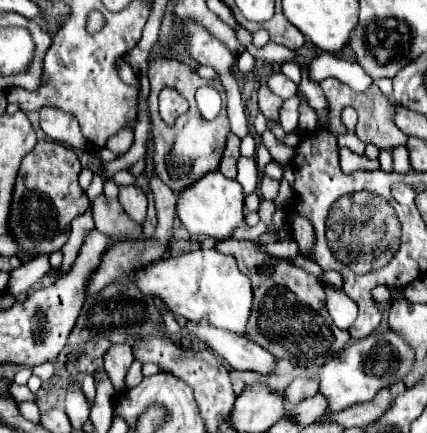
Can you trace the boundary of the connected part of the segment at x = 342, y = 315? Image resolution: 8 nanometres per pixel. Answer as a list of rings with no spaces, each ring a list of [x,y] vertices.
[[[326,289],[328,313],[340,329],[350,329],[358,315],[358,305],[342,289]]]

